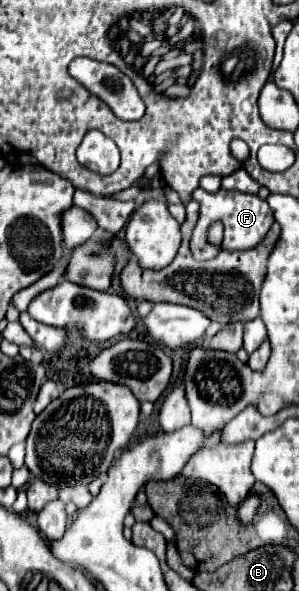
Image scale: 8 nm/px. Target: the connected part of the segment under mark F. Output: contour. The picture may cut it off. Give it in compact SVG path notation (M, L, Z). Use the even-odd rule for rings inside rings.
M197 188L193 192L193 200L197 200L201 204L199 220L197 220L197 226L195 226L193 236L191 236L191 254L195 260L211 260L217 256L219 250L255 248L265 238L271 224L275 222L275 218L271 218L271 208L257 194L245 194L239 190L223 190L223 188L215 194L209 194L209 192ZM217 220L221 220L225 226L225 238L223 238L221 246L213 246L207 242L207 228Z

